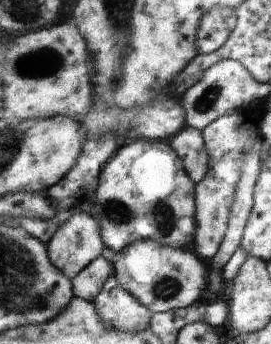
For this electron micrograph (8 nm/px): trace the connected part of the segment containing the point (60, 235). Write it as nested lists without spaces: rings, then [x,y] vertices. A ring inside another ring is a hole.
[[[82,208],[58,228],[47,245],[50,261],[71,279],[84,271],[104,249],[96,219]]]

